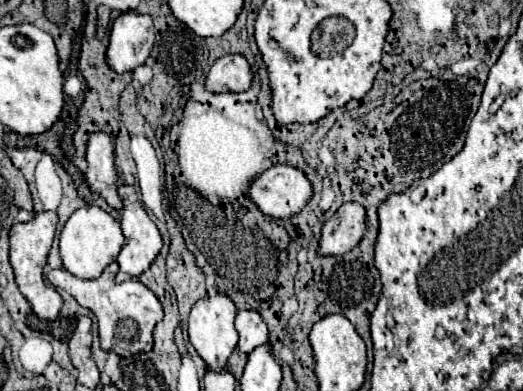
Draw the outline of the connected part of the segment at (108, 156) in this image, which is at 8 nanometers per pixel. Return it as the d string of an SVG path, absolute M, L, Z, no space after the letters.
M92 132L86 142L86 162L88 168L84 170L84 178L88 188L102 196L112 208L120 210L122 200L118 196L118 174L114 166L114 152L112 140L104 132Z

